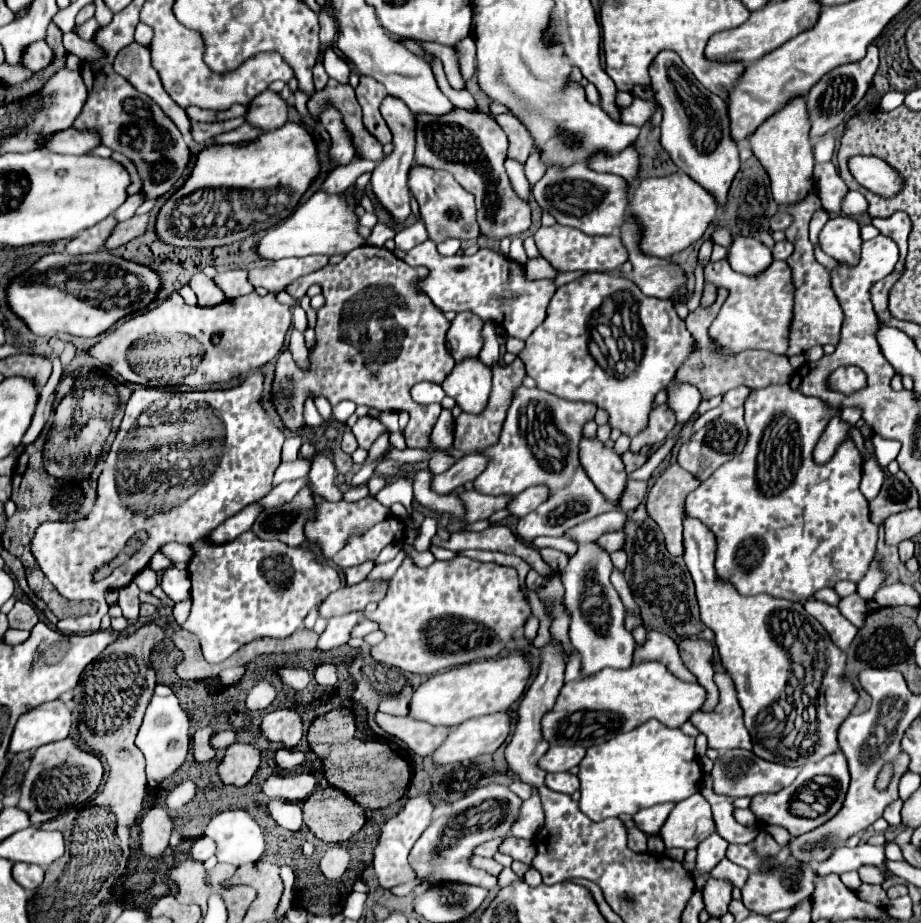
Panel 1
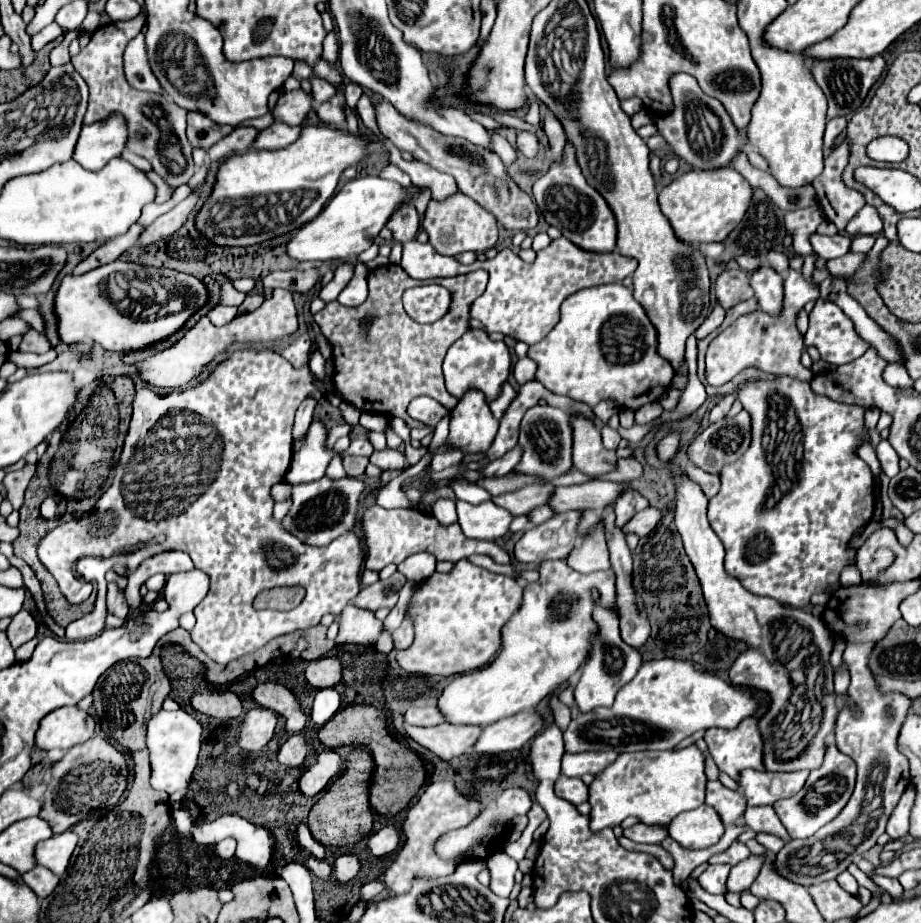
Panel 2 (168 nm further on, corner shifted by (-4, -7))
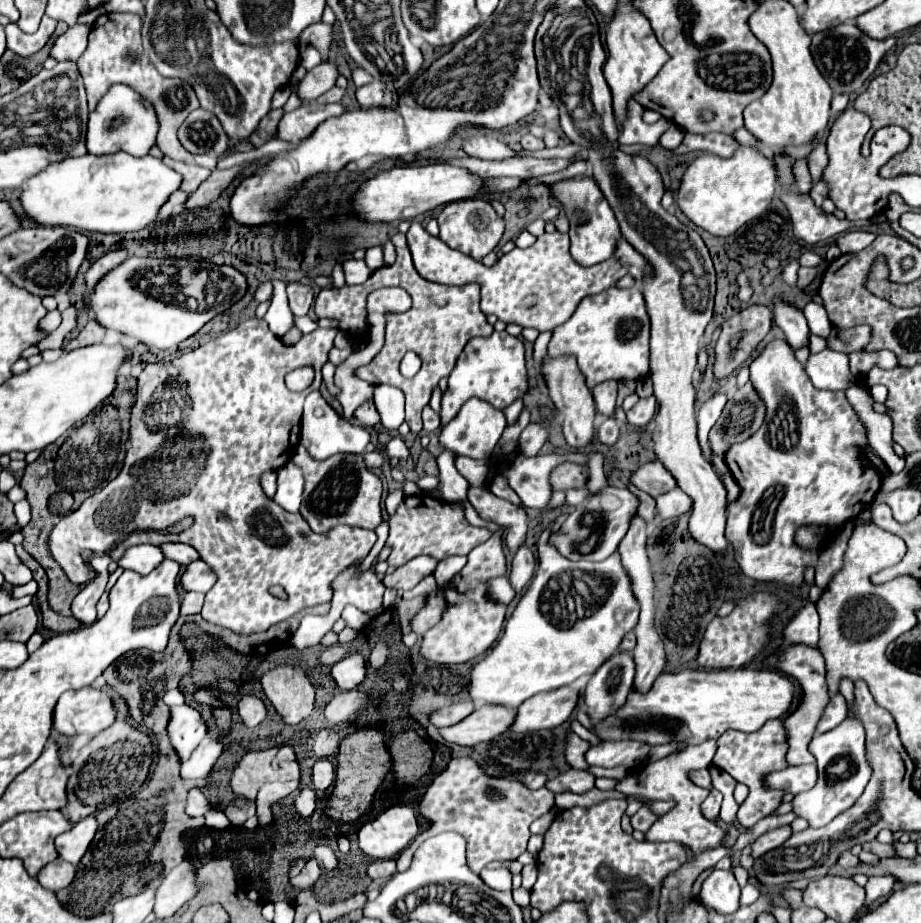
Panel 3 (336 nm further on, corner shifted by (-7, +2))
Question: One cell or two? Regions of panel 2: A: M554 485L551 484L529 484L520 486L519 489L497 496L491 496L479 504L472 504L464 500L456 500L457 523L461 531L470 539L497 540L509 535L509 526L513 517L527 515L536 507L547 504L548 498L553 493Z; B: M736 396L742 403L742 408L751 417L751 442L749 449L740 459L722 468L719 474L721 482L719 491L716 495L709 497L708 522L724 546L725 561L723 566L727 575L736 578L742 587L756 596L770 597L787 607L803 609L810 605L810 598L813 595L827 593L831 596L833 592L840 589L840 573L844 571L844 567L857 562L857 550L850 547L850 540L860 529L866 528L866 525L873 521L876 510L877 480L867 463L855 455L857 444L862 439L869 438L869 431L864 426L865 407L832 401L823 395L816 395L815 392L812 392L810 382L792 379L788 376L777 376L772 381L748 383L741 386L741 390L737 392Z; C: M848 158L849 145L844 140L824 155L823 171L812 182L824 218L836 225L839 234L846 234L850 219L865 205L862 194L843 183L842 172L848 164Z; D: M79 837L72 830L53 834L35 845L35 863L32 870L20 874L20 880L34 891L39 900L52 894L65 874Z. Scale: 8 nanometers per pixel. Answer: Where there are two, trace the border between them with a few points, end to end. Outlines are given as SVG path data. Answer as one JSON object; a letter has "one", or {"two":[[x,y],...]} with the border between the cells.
{"A":{"two":[[490,500],[498,506],[505,508],[513,516]]},"B":"one","C":"one","D":{"two":[[36,865],[45,866],[59,879]]}}

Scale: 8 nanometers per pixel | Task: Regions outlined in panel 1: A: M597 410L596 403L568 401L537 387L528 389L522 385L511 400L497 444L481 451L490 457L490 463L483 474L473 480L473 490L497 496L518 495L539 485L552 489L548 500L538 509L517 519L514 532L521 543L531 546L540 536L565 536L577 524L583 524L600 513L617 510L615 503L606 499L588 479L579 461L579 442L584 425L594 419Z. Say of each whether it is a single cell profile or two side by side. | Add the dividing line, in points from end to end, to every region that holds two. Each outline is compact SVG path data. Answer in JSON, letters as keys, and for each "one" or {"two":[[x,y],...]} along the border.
{"A":"one"}

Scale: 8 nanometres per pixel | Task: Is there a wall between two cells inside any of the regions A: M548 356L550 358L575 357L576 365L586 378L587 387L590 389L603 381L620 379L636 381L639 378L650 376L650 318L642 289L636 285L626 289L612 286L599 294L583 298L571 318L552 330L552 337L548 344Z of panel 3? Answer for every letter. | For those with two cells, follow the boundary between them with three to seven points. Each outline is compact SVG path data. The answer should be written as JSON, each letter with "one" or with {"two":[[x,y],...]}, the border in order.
{"A":"one"}

